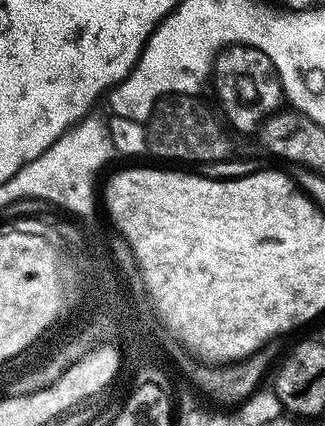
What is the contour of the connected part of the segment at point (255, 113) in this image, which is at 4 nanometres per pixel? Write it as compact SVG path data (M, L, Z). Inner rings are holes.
M231 44L218 53L216 61L212 63L210 88L216 91L216 100L221 108L219 111L233 133L255 133L262 122L282 104L280 79L270 58L266 58L262 50L245 44Z

